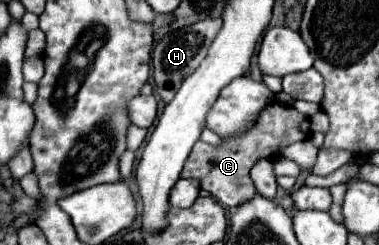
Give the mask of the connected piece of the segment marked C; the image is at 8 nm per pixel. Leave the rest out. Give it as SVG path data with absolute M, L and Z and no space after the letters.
M279 102L267 104L263 112L259 112L259 120L255 120L255 128L243 132L243 136L233 136L231 140L221 140L219 146L211 146L207 142L195 142L181 178L195 178L201 182L201 188L211 192L215 200L223 206L235 208L237 204L255 196L255 186L249 182L249 170L259 158L273 158L277 148L289 146L293 142L309 138L309 118L299 114L293 106L285 106Z

